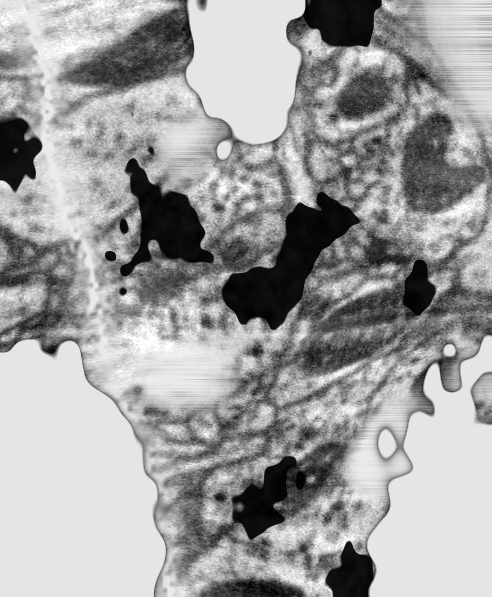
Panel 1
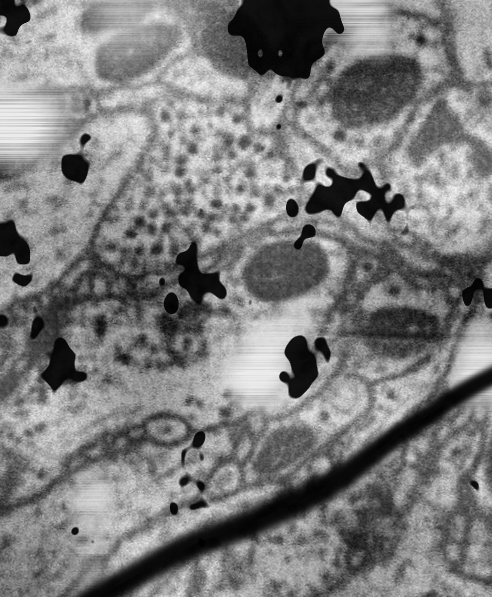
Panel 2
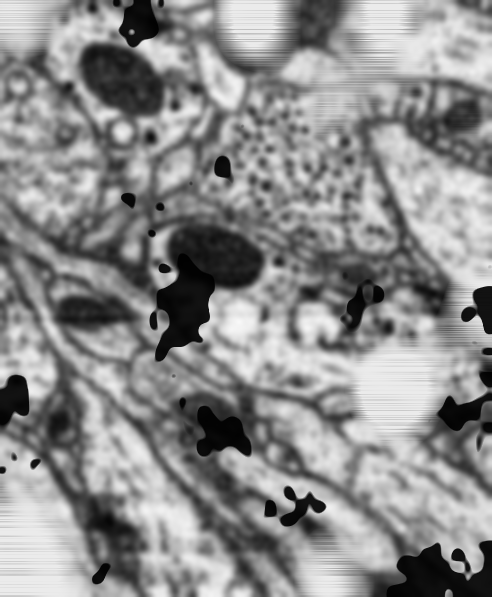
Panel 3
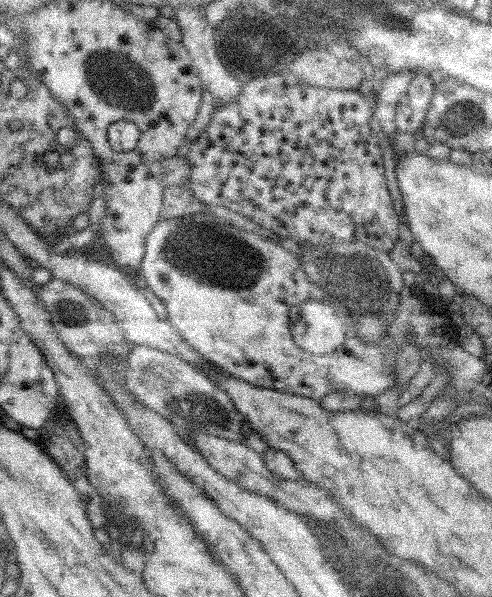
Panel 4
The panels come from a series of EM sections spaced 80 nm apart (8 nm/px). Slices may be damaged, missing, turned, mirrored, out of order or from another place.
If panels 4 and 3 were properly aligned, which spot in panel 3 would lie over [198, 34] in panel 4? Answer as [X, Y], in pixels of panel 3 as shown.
[198, 34]

